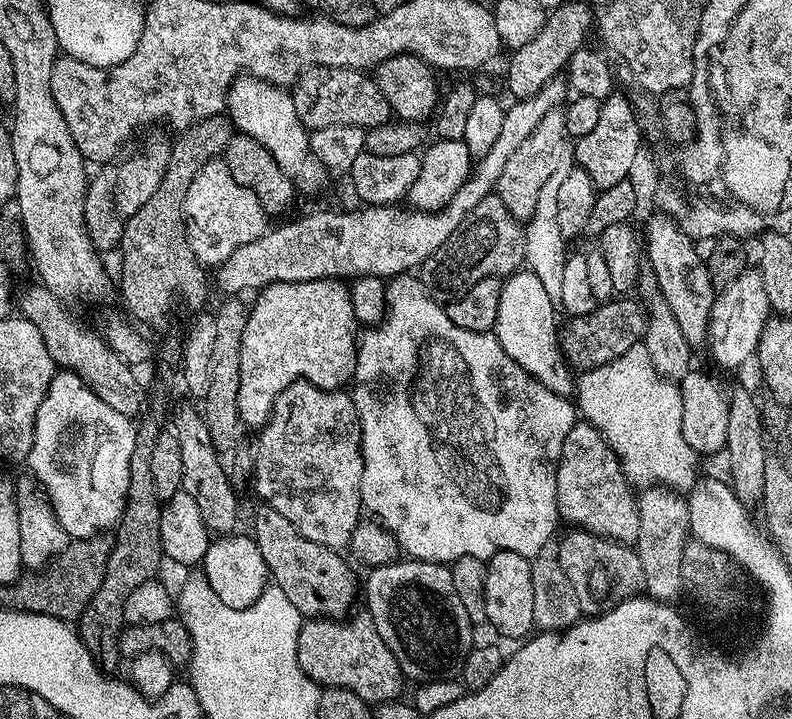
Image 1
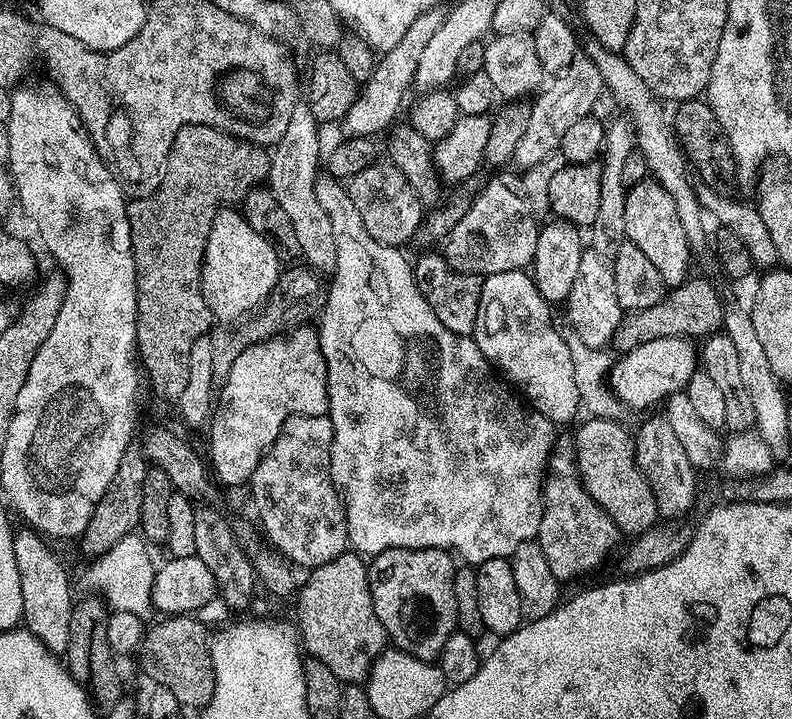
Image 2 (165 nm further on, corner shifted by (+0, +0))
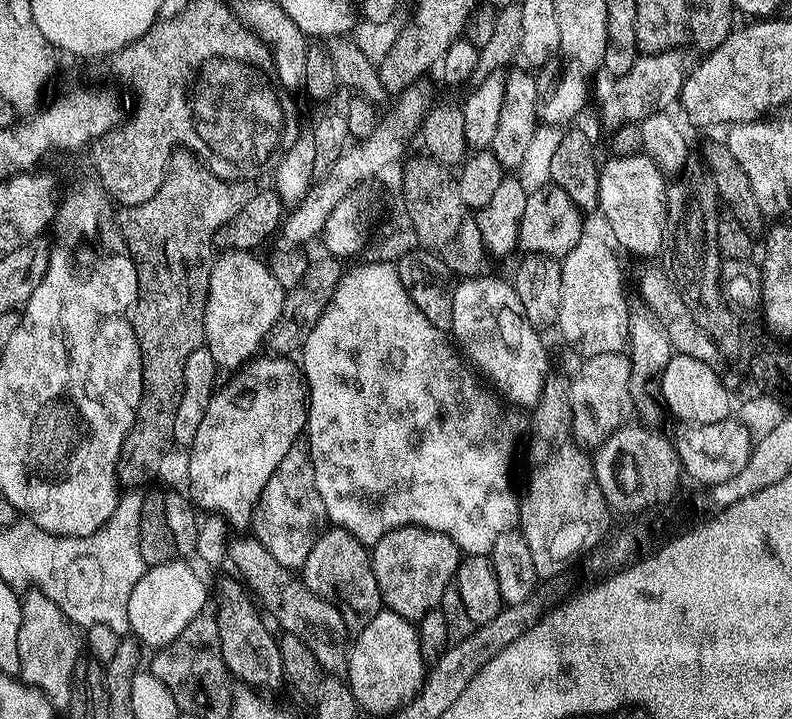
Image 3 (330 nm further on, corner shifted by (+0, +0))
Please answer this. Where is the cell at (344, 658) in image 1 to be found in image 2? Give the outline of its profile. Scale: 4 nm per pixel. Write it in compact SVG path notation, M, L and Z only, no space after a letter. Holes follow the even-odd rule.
M349 550L326 562L326 566L311 569L307 576L308 581L299 585L300 597L296 600L295 623L298 625L298 639L303 651L311 659L323 662L329 670L334 670L334 674L342 682L360 684L367 681L373 664L385 652L389 639L384 633L382 622L378 622L378 614L374 614L365 557Z

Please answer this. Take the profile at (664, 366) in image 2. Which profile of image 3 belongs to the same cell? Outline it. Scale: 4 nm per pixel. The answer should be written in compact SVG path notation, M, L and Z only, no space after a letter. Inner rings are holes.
M614 352L612 354L598 354L587 357L584 364L576 372L576 377L568 384L568 401L572 411L572 434L576 437L576 443L581 446L599 445L600 441L609 432L621 427L628 416L628 411L633 411L634 401L632 399L632 365L629 357L624 352Z

